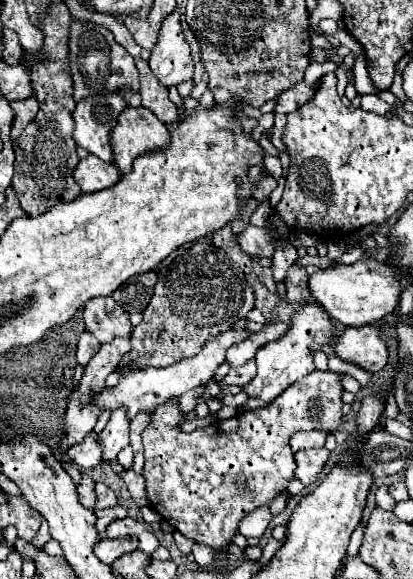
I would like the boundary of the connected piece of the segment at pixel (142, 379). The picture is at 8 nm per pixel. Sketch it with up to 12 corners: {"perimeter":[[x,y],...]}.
{"perimeter":[[249,329],[217,335],[199,355],[121,377],[91,399],[129,421],[205,385]]}

